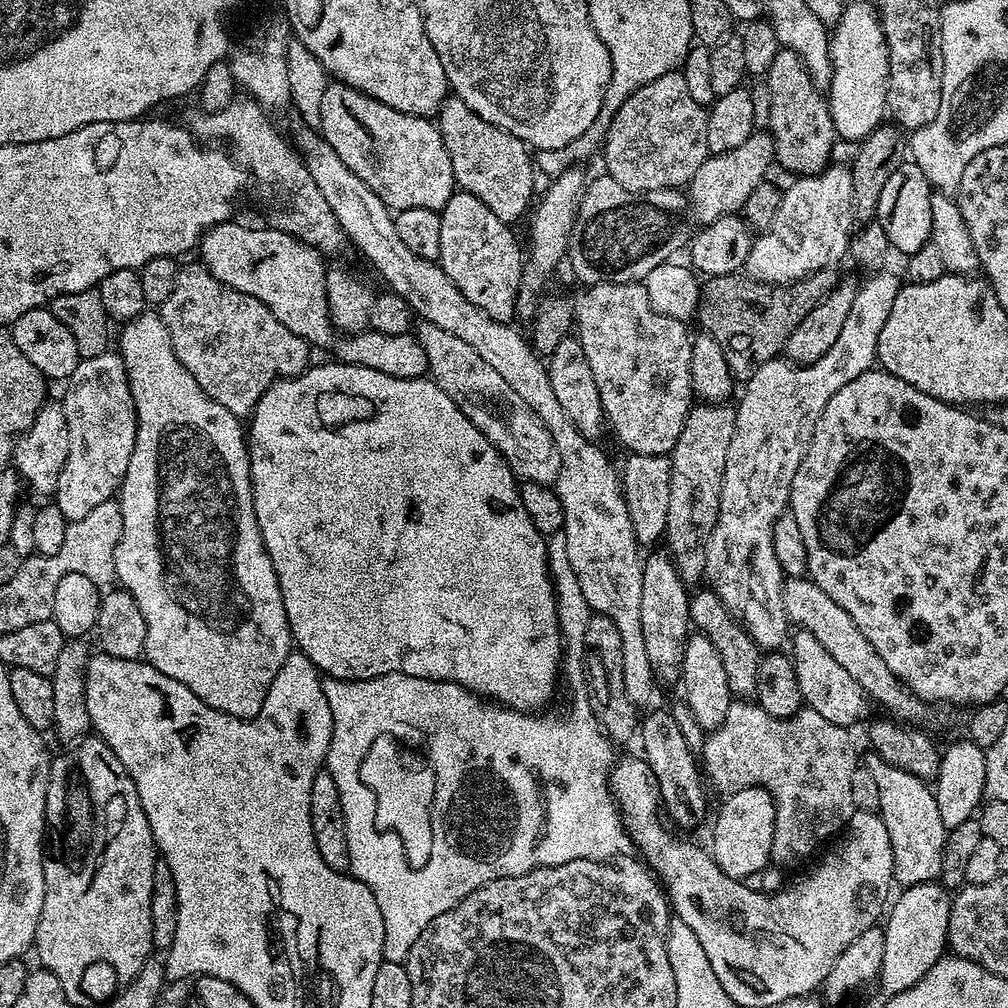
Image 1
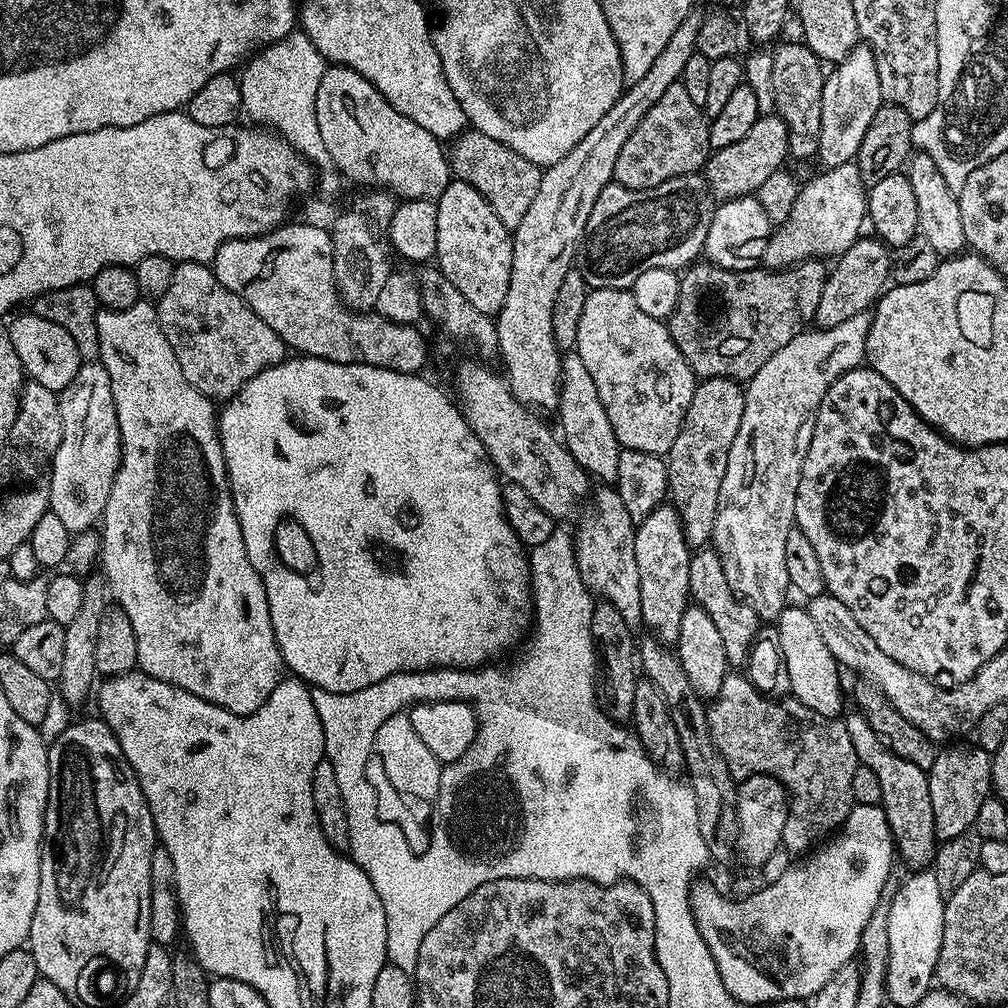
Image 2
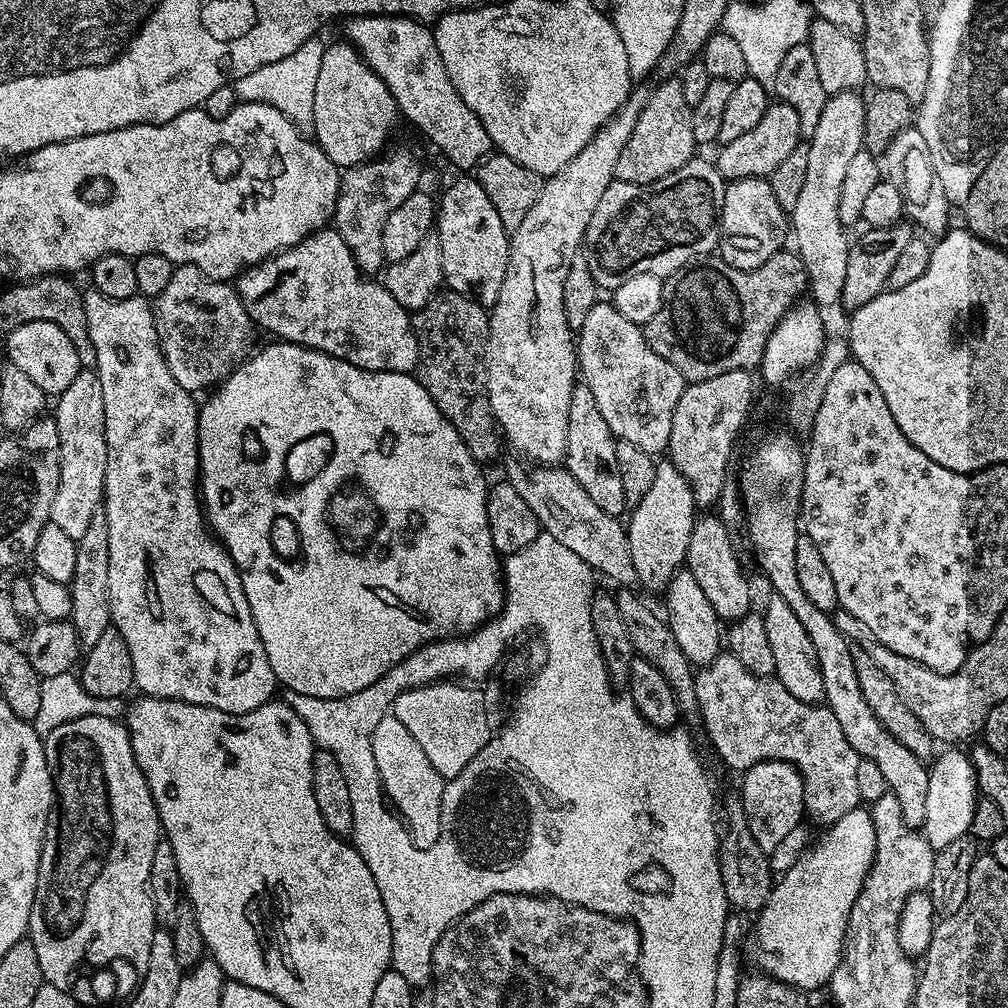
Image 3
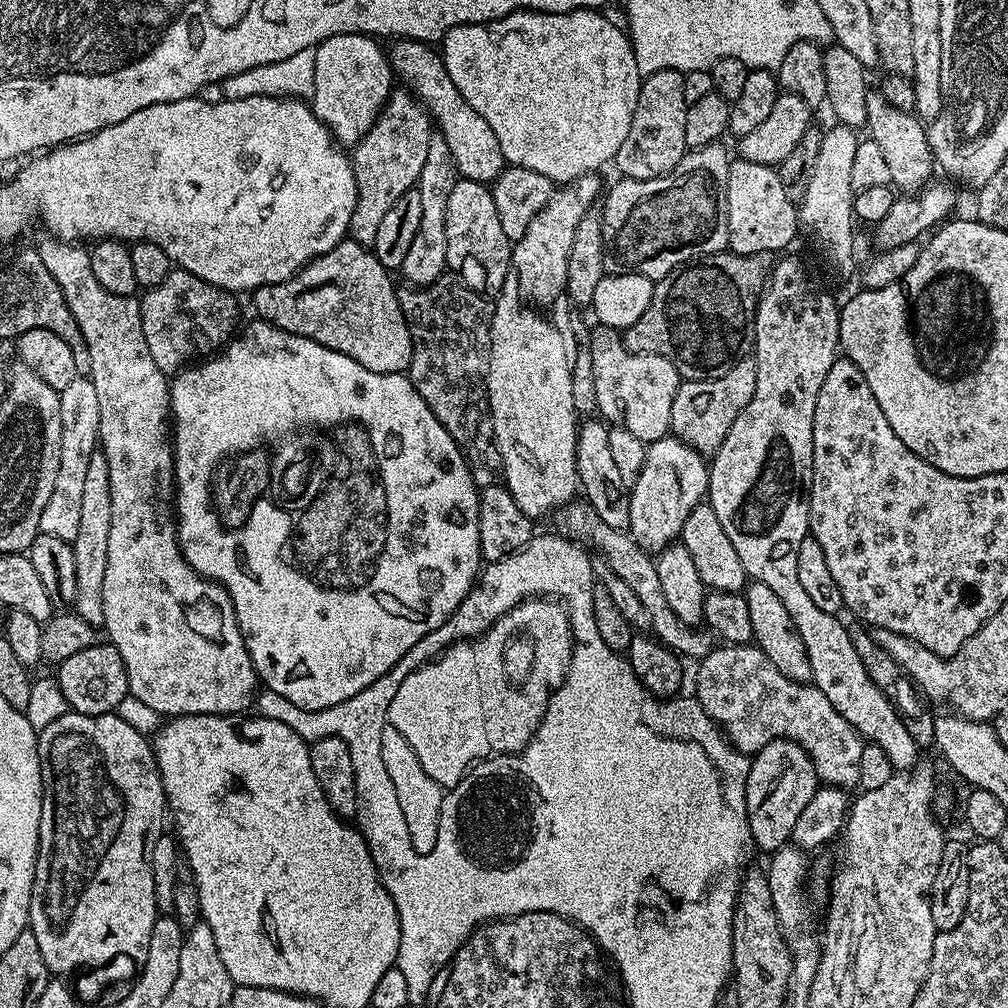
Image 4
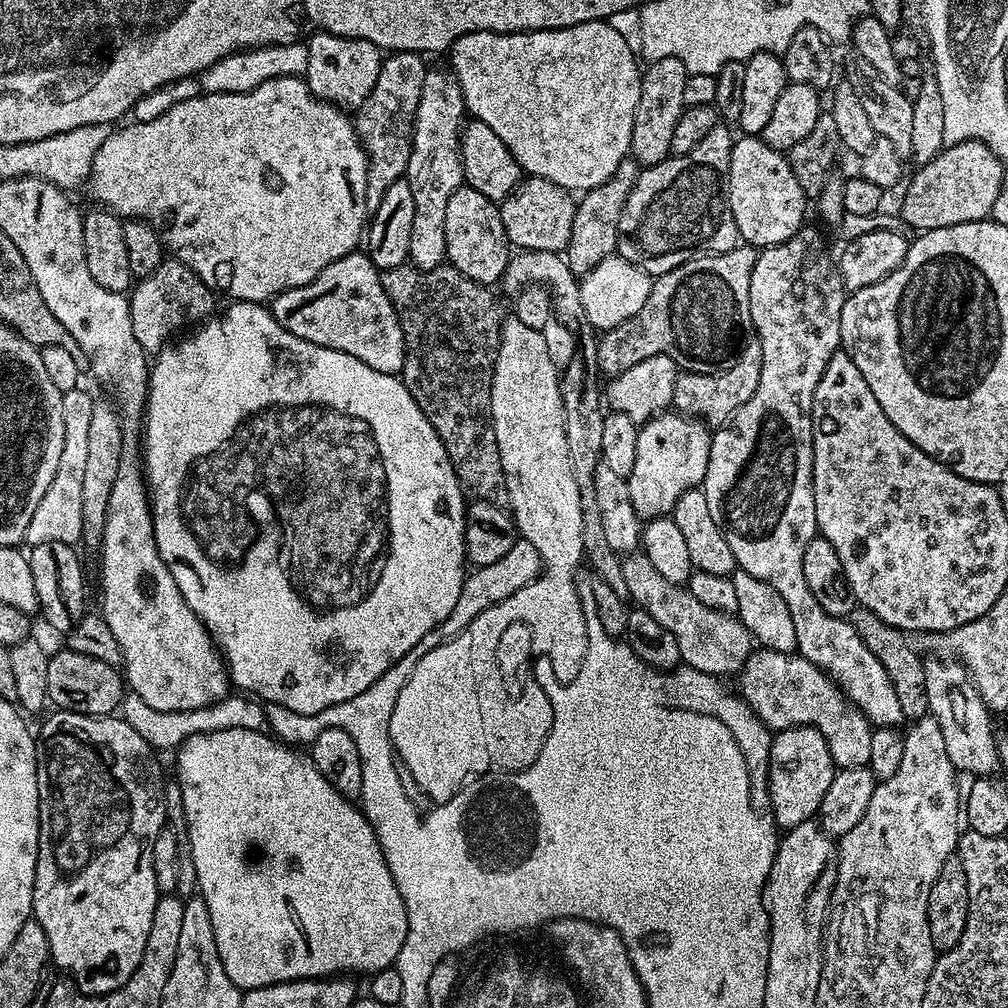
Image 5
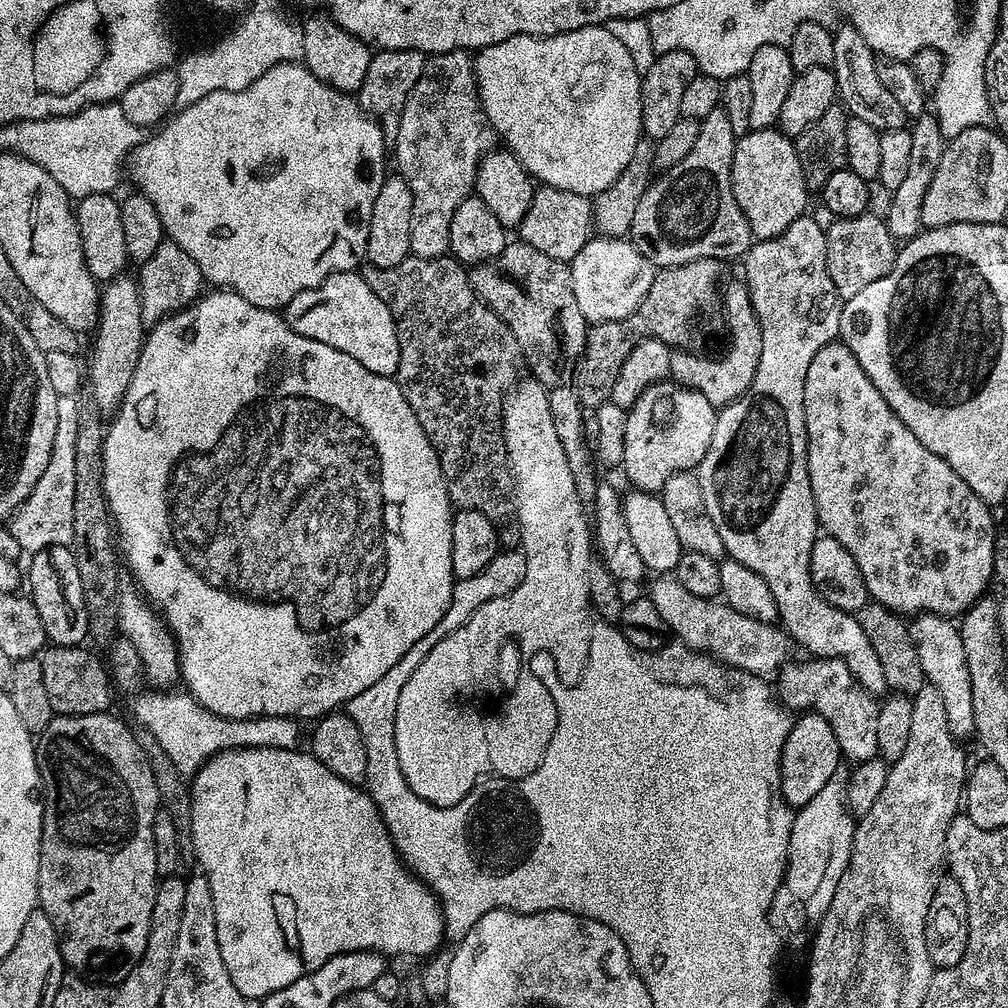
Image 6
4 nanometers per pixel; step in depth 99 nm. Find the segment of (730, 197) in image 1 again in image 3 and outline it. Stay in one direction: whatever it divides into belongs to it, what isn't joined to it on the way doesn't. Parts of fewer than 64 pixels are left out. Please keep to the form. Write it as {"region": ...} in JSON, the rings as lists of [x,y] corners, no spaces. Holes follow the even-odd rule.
{"region":[[[779,102],[769,103],[766,114],[754,130],[734,138],[734,142],[720,144],[720,153],[714,156],[716,168],[722,173],[725,181],[731,182],[742,178],[768,178],[778,165],[792,153],[794,146],[802,143],[800,127],[798,126],[798,114],[794,106]]]}

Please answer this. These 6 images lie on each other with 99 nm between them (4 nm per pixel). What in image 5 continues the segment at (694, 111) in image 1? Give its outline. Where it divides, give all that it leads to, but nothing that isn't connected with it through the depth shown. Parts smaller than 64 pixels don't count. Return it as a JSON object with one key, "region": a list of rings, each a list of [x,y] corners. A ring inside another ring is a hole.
{"region":[[[658,58],[643,69],[638,94],[638,110],[634,110],[634,130],[630,138],[630,156],[637,164],[647,166],[667,160],[672,147],[670,138],[674,138],[674,126],[684,113],[682,93],[686,90],[688,71],[678,58]]]}

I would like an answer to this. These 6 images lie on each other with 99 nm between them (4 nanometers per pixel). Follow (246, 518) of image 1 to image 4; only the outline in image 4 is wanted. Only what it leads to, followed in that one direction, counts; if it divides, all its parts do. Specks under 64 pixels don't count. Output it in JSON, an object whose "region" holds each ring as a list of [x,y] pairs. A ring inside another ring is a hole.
{"region":[[[47,238],[38,245],[38,251],[46,270],[54,276],[54,282],[62,290],[66,302],[70,306],[70,314],[74,314],[74,322],[82,330],[82,338],[86,338],[86,347],[90,349],[91,379],[94,390],[98,390],[98,414],[100,415],[99,449],[106,454],[110,462],[110,550],[106,558],[106,579],[102,582],[102,610],[104,611],[103,631],[108,631],[107,639],[122,654],[122,662],[128,675],[128,691],[134,698],[144,702],[146,706],[160,714],[161,717],[174,716],[231,716],[243,713],[243,708],[251,709],[254,697],[258,692],[256,671],[250,662],[250,654],[246,650],[246,642],[242,638],[242,630],[236,621],[232,599],[226,589],[213,580],[207,580],[188,565],[180,552],[180,539],[176,536],[176,517],[174,515],[174,485],[176,483],[176,458],[174,455],[174,436],[170,431],[170,409],[172,394],[169,377],[164,375],[158,366],[154,366],[154,358],[150,358],[150,350],[146,350],[146,338],[142,335],[142,314],[140,301],[136,296],[119,296],[110,294],[110,290],[102,290],[90,270],[89,249],[76,242]]]}

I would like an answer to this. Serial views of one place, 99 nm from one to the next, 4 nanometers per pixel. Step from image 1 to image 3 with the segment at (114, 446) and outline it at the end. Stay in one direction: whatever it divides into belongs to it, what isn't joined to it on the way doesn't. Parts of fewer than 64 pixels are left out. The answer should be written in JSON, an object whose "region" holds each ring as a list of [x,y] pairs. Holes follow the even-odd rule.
{"region":[[[81,370],[78,374],[78,378],[74,378],[74,382],[70,382],[70,386],[66,386],[66,390],[60,393],[55,404],[56,413],[54,413],[54,419],[56,421],[56,429],[58,430],[58,438],[60,439],[60,477],[58,478],[58,491],[54,493],[54,506],[50,506],[50,523],[54,526],[59,526],[68,537],[74,538],[77,541],[82,538],[82,534],[86,534],[86,529],[90,526],[90,518],[101,509],[104,502],[104,479],[106,478],[106,462],[108,459],[106,458],[106,434],[104,433],[102,382],[96,377],[95,371]]]}

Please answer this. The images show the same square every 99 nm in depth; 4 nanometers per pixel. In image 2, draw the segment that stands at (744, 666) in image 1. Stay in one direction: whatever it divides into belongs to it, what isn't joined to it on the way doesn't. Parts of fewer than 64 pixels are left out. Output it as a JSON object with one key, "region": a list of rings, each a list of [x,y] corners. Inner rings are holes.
{"region":[[[711,546],[697,548],[690,558],[690,590],[691,603],[695,607],[706,610],[722,637],[722,646],[726,646],[726,658],[733,669],[740,670],[747,665],[748,654],[752,644],[756,641],[761,629],[760,617],[750,610],[744,602],[737,598],[734,590],[730,590],[730,582],[726,582],[726,572],[722,570],[722,558]]]}

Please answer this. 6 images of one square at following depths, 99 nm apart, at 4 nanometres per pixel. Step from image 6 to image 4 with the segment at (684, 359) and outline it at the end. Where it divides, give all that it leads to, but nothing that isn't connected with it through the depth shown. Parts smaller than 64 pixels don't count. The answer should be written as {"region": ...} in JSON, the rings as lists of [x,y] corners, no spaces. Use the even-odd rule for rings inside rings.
{"region":[[[752,358],[740,360],[718,378],[681,379],[674,394],[671,435],[686,442],[686,446],[690,446],[701,456],[710,458],[716,453],[718,446],[722,446],[722,438],[726,438],[730,426],[734,426],[734,418],[738,418],[738,414],[746,410],[746,402],[754,398],[754,386],[758,386],[758,366]]]}

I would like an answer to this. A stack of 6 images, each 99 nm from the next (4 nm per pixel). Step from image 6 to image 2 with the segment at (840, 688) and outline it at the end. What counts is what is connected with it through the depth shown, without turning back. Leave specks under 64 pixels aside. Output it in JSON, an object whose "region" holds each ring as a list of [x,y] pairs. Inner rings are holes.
{"region":[[[729,674],[722,682],[722,690],[718,690],[718,694],[711,697],[707,710],[710,734],[722,758],[726,758],[726,766],[732,777],[739,782],[751,776],[773,776],[778,778],[788,791],[788,817],[786,830],[782,830],[782,847],[789,854],[807,853],[813,846],[819,845],[829,833],[843,825],[852,812],[854,770],[858,763],[843,719],[831,720],[822,714],[814,714],[814,710],[791,698],[764,696],[744,674]]]}

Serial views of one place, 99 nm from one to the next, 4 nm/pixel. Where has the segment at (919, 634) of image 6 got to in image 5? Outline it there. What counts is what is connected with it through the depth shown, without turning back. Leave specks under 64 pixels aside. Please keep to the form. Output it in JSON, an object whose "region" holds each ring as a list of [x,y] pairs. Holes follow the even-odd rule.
{"region":[[[955,658],[947,659],[923,661],[929,713],[942,729],[946,754],[950,754],[950,762],[956,767],[957,773],[969,772],[969,777],[972,778],[991,777],[995,773],[992,771],[1001,767],[996,749],[998,732],[997,729],[992,729],[993,713],[982,702],[963,664]]]}

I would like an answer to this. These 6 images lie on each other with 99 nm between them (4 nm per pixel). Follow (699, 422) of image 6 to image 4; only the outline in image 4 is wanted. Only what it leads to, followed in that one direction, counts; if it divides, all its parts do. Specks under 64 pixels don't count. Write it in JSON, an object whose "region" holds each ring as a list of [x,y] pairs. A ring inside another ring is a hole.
{"region":[[[674,435],[663,436],[647,445],[642,474],[638,474],[638,482],[630,485],[630,522],[627,526],[634,542],[638,542],[644,552],[658,554],[679,541],[690,510],[708,495],[708,466],[705,457]]]}

